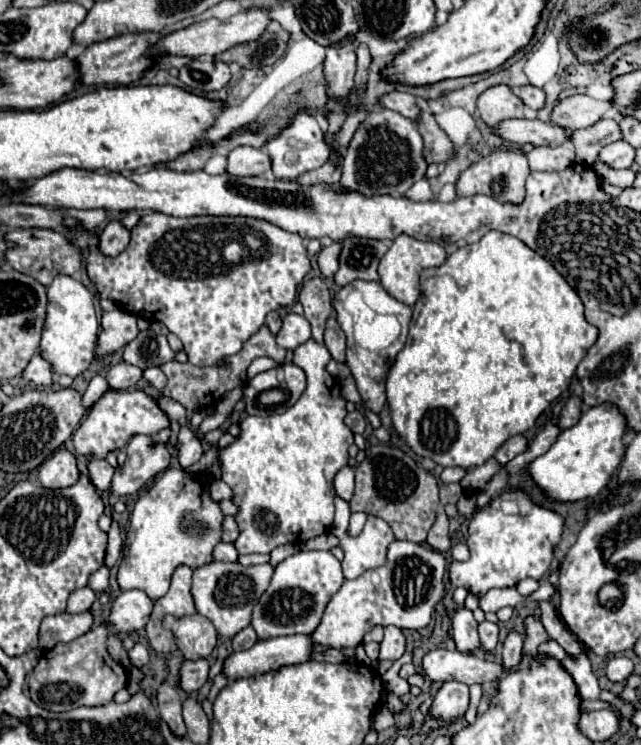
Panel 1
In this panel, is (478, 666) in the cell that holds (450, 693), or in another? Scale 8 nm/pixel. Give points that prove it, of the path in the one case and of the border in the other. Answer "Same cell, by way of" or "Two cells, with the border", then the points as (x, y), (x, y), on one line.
Two cells, with the border (439, 685), (448, 681), (459, 681), (463, 682), (463, 684), (469, 685)

